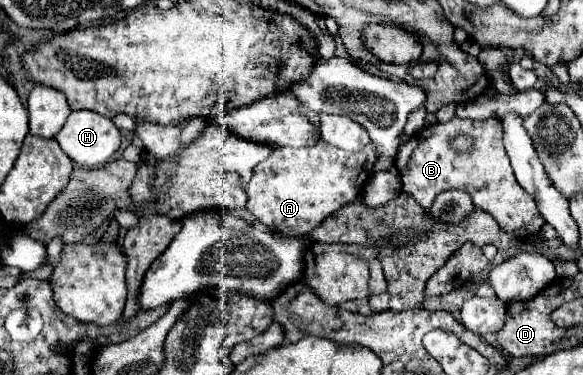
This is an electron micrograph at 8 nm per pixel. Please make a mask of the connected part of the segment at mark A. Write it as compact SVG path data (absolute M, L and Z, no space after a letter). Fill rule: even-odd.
M324 140L304 148L276 148L254 168L254 176L246 188L246 208L272 232L282 236L304 236L326 216L350 200L356 200L368 178L370 172L364 168L360 156L334 148Z

